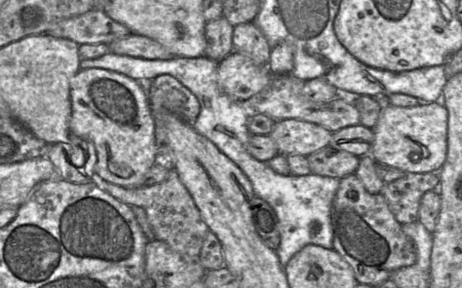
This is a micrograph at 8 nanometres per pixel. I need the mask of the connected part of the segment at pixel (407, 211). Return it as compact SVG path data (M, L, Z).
M433 172L406 173L393 182L385 183L380 192L400 224L418 221L420 201L423 194L439 187L439 175Z

